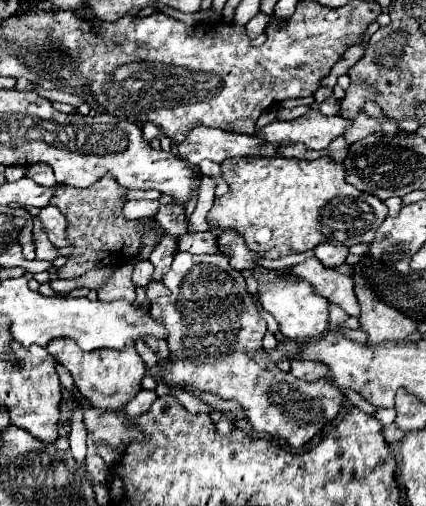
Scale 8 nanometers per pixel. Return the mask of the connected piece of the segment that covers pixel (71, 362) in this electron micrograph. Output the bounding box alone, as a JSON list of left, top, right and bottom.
[46,339,146,411]

